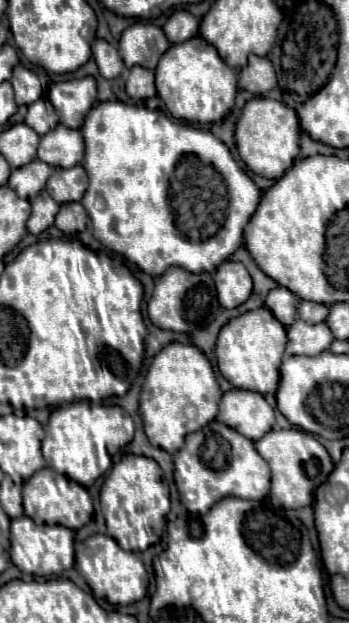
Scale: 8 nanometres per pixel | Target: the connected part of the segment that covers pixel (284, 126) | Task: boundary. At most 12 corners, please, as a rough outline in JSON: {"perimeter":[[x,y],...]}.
{"perimeter":[[248,100],[236,124],[240,158],[280,178],[300,152],[296,112]]}

